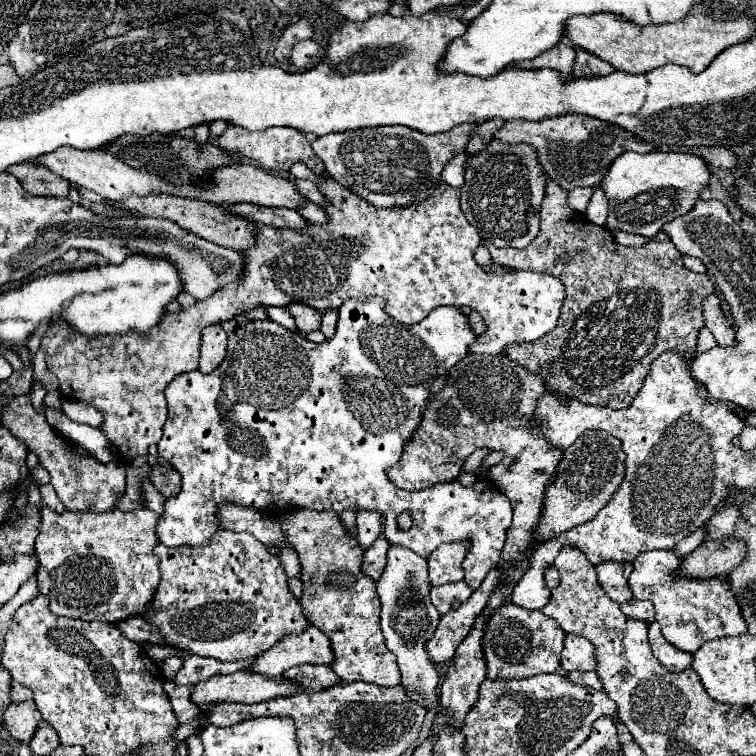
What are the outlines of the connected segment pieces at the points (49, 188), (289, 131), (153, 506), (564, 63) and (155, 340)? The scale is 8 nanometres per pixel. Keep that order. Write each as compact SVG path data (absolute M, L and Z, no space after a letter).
M21 162L21 164L13 164L7 168L9 174L13 174L23 188L33 194L33 196L53 196L53 198L67 198L71 186L67 184L67 180L63 180L61 176L49 172L47 168L41 168L33 162Z
M227 124L227 130L217 138L219 140L219 146L227 152L239 152L239 156L243 158L251 158L255 160L257 164L261 164L263 169L267 171L288 171L295 162L305 162L305 166L309 170L313 170L315 174L325 174L325 168L323 168L323 162L315 156L313 148L311 148L311 142L309 138L303 134L303 132L297 132L293 128L285 128L285 126L273 126L273 128L267 128L267 130L261 130L261 132L251 132L251 130L245 130L237 124Z
M145 480L145 482L143 482L147 508L149 508L149 510L153 510L153 512L157 512L159 516L163 516L163 512L165 512L165 500L167 500L167 498L163 498L163 496L161 496L161 494L157 494L157 492L153 492L153 488L155 488L155 486L153 486L149 480Z
M561 42L553 46L549 52L545 52L545 56L537 56L533 60L513 64L513 66L517 68L553 68L553 70L559 70L561 74L571 74L573 64L575 64L575 48Z
M329 176L325 182L319 184L319 190L329 200L329 204L325 206L329 222L325 226L307 224L303 230L279 230L269 226L257 226L257 244L255 248L245 250L247 268L241 282L227 284L225 288L217 290L209 300L201 300L191 308L183 308L179 314L167 314L165 322L157 324L153 332L145 336L129 332L129 336L99 336L93 340L85 340L85 336L65 328L65 324L55 324L45 332L45 336L41 338L41 348L45 352L47 368L59 380L63 398L87 402L103 414L101 430L115 446L115 452L119 454L121 462L131 462L137 456L145 456L147 448L161 440L161 428L167 420L167 402L163 400L163 390L175 376L191 372L199 366L203 328L233 320L243 312L255 310L259 306L289 306L293 302L301 302L319 312L325 312L337 310L349 298L379 296L385 300L385 310L403 324L421 322L437 306L471 306L485 318L487 332L485 342L475 342L469 350L475 354L489 356L505 356L507 346L535 342L555 328L565 298L565 288L561 280L539 272L483 270L473 260L481 236L461 212L459 188L453 188L443 182L441 186L437 186L429 200L417 206L393 210L371 206L369 202L351 194L345 186L335 184L335 180Z

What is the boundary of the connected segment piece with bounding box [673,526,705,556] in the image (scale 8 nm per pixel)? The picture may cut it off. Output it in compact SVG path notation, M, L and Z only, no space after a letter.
M701 526L701 528L697 528L695 532L691 532L691 536L689 538L685 538L679 546L675 546L673 548L673 552L677 550L677 554L681 554L681 556L687 556L691 550L695 550L701 542L705 540L705 526Z

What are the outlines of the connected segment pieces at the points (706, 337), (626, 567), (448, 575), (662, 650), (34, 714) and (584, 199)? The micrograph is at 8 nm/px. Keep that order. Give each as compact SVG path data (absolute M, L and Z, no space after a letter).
M703 328L701 332L699 332L699 342L697 342L697 354L701 354L701 352L705 352L705 350L709 350L709 348L713 348L717 342L715 342L715 338L713 338L713 334L707 330L707 328Z
M603 562L599 566L595 566L597 570L597 578L599 578L599 584L603 586L603 590L613 596L613 600L617 604L623 604L623 602L629 602L633 598L633 592L627 584L627 578L633 570L631 564L617 564L617 562Z
M443 544L427 558L431 586L443 586L463 580L461 562L465 558L465 544Z
M657 622L649 624L649 644L653 650L653 656L663 664L665 670L669 672L681 672L691 664L691 654L681 652L677 648L673 648L663 636L661 636L661 628Z
M21 702L21 704L9 704L9 708L5 710L5 726L11 732L11 736L19 742L29 742L35 734L35 730L39 728L43 716L37 710L37 706L33 702Z
M573 188L573 190L569 192L569 198L567 198L569 208L583 214L585 208L587 208L587 204L589 204L591 194L593 194L593 188Z

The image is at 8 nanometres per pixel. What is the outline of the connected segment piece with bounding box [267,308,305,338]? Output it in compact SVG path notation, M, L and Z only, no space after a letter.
M267 308L267 314L269 314L271 320L279 322L279 324L285 326L287 330L297 332L297 334L301 334L301 336L305 338L305 332L301 332L301 330L297 328L297 324L295 324L295 320L293 320L293 316L291 316L291 312L289 312L287 308Z

